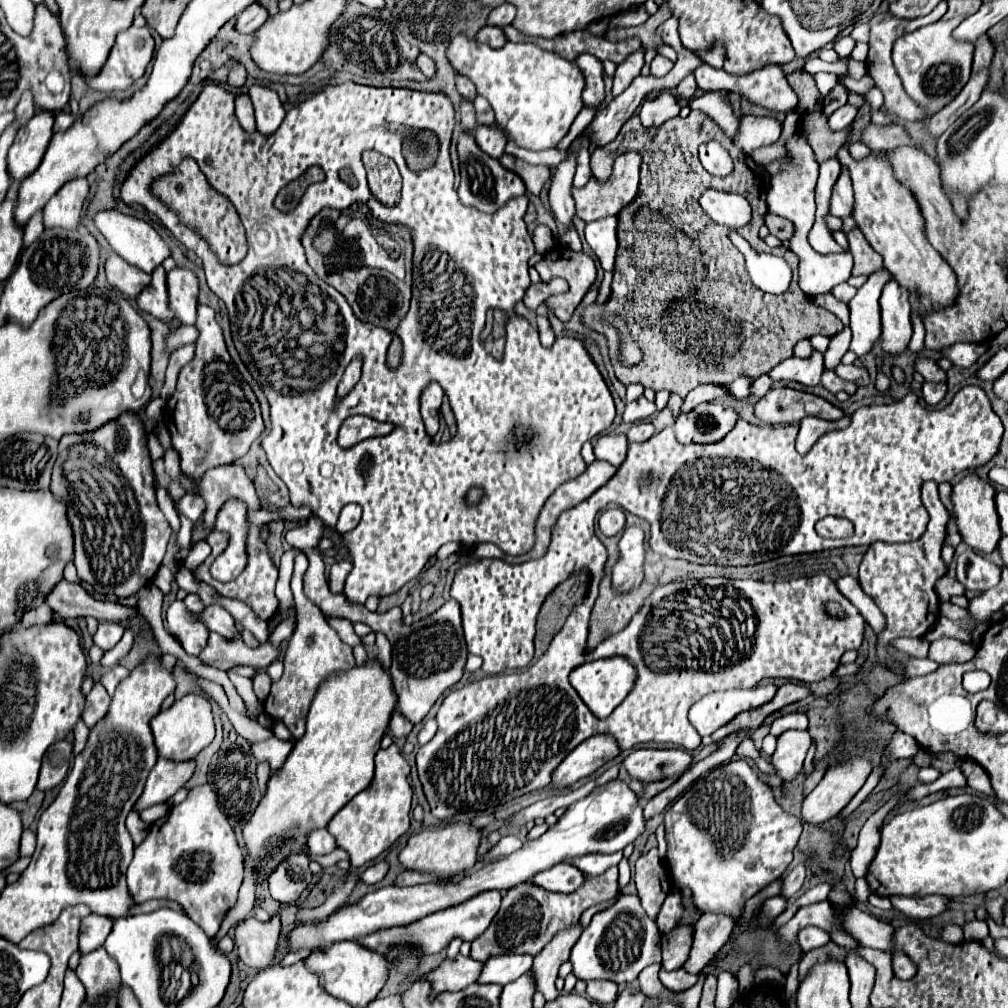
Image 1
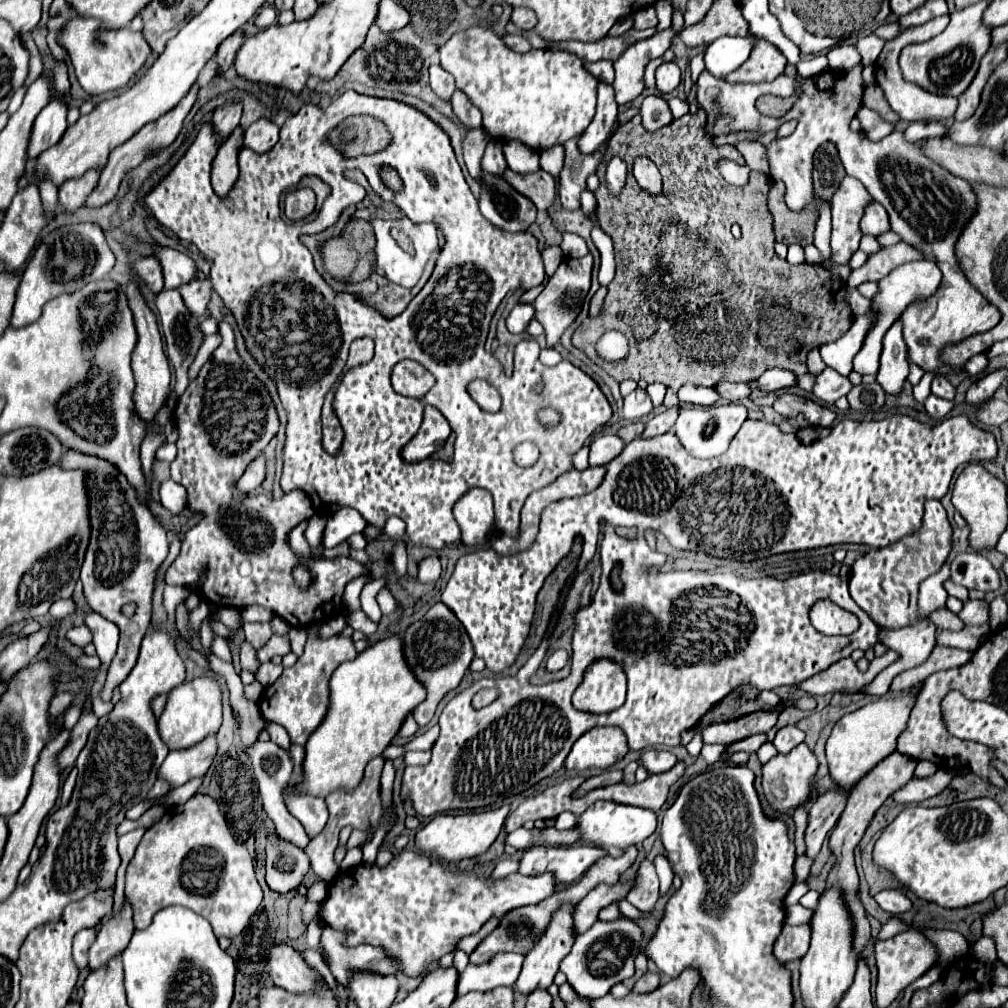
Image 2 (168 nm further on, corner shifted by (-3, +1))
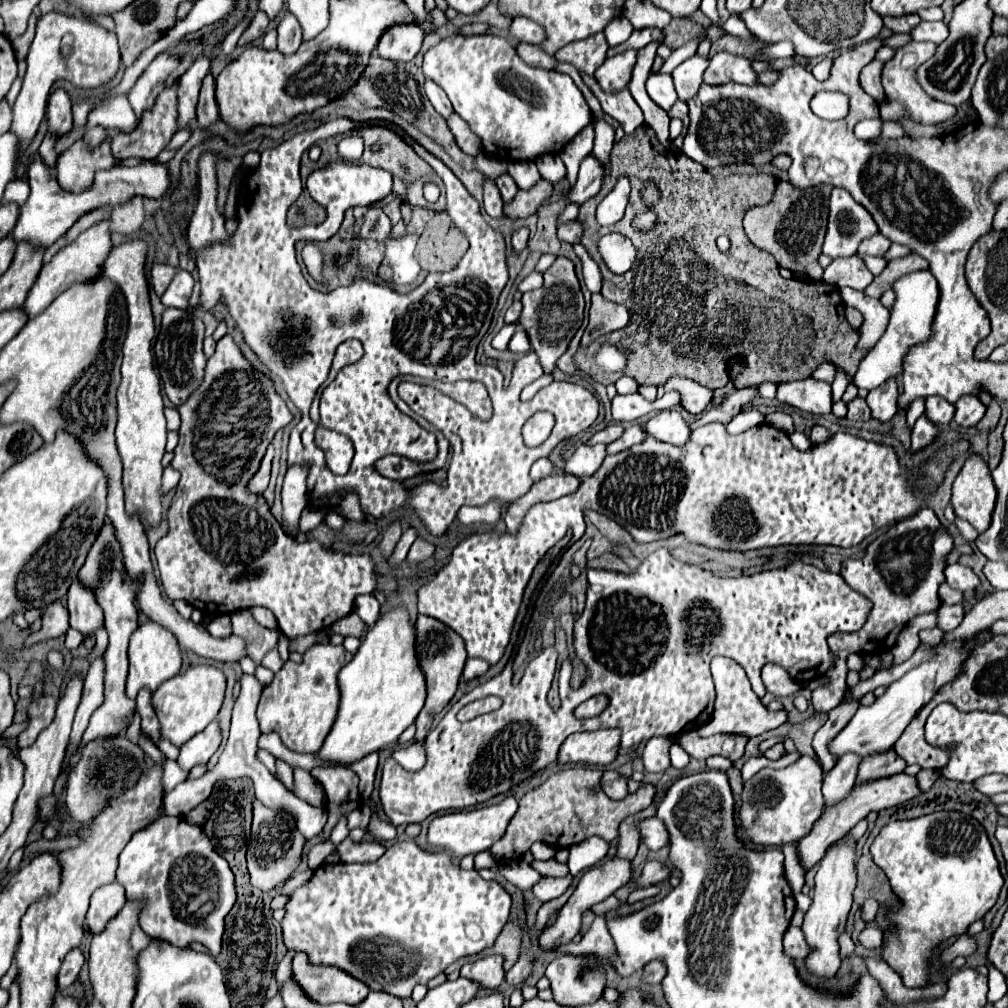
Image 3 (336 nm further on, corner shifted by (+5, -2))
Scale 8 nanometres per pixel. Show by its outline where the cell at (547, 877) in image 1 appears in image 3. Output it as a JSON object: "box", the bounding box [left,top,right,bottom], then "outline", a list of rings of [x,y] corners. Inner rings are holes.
{"box":[282,840,512,1000],"outline":[[[402,840],[376,862],[340,862],[316,868],[314,876],[288,896],[282,934],[284,946],[304,952],[310,964],[342,968],[372,992],[388,992],[404,1000],[410,998],[416,984],[426,984],[448,964],[494,946],[508,922],[510,908],[512,896],[502,884],[484,880],[476,870],[462,870],[448,852],[426,852],[414,840]]]}

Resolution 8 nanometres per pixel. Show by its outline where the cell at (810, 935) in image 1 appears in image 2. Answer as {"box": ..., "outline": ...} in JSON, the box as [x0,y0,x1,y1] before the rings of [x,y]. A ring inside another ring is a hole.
{"box":[774,925,812,965],"outline":[[[784,925],[780,937],[776,939],[776,945],[774,945],[774,957],[782,965],[786,965],[792,959],[802,959],[808,953],[810,935],[812,935],[810,925],[798,925],[798,927]]]}

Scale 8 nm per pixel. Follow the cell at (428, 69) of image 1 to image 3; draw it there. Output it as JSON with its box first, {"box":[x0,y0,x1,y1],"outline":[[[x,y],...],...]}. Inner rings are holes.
{"box":[424,80,454,118],"outline":[[[426,80],[426,86],[424,86],[424,88],[426,88],[426,96],[428,96],[428,100],[432,102],[434,110],[436,110],[442,118],[448,118],[454,110],[452,110],[452,104],[450,104],[446,92],[444,92],[436,82],[432,82],[432,80]]]}

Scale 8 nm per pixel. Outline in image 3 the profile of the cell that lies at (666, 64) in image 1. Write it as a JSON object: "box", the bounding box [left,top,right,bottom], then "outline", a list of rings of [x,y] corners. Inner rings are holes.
{"box":[646,74,678,110],"outline":[[[650,74],[648,82],[646,82],[646,88],[648,88],[648,94],[650,98],[662,108],[662,110],[670,110],[674,106],[674,102],[678,100],[678,94],[676,94],[676,88],[674,88],[674,82],[672,82],[672,76],[668,74]]]}

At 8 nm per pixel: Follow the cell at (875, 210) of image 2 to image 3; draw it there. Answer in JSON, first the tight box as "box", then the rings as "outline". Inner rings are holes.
{"box":[858,234,892,256],"outline":[[[876,234],[876,236],[872,236],[872,238],[868,238],[868,240],[864,240],[864,242],[860,244],[858,256],[884,256],[884,254],[888,252],[890,244],[892,244],[892,242],[890,242],[886,236]]]}

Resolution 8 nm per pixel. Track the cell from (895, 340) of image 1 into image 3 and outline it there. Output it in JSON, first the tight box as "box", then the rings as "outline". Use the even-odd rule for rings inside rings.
{"box":[866,380,898,422],"outline":[[[888,380],[886,384],[878,386],[876,390],[870,390],[866,402],[872,410],[872,418],[878,422],[888,422],[896,412],[898,412],[898,388],[896,388],[898,380]]]}

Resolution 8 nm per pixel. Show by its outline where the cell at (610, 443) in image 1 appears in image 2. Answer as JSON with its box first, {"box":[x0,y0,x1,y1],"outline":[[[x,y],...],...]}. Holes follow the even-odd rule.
{"box":[590,435,624,465],"outline":[[[598,435],[590,443],[590,465],[608,465],[624,449],[624,441],[618,435]]]}

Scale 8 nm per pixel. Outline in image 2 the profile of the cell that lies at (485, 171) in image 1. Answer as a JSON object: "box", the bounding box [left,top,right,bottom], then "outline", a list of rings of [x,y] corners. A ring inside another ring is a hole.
{"box":[478,171,536,231],"outline":[[[484,171],[484,177],[480,177],[478,183],[480,183],[478,209],[490,223],[494,223],[496,227],[500,227],[504,231],[524,231],[530,227],[530,223],[534,223],[536,207],[532,205],[532,201],[528,201],[528,197],[516,193],[500,175],[488,175],[488,171]]]}

